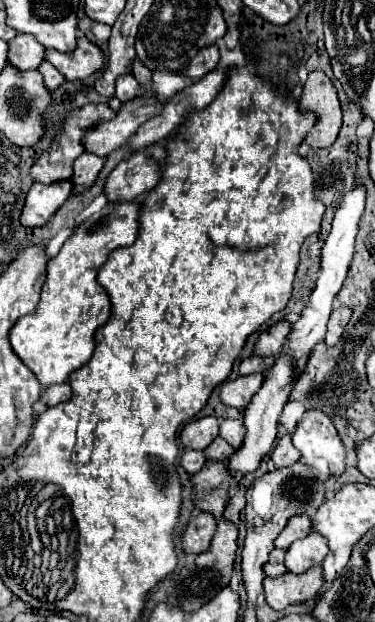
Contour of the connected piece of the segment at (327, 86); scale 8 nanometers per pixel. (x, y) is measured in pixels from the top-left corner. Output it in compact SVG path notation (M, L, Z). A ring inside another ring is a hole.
M312 71L304 83L300 111L316 113L316 123L304 139L312 149L330 147L342 127L342 111L336 87L322 71Z

